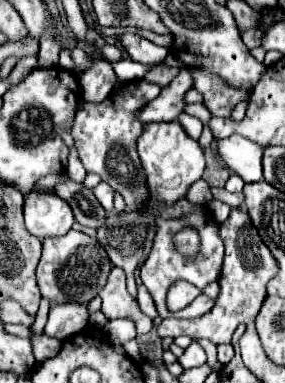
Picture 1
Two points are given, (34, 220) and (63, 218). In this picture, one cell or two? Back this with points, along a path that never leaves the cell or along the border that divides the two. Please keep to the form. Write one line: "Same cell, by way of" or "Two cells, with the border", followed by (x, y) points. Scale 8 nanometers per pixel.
Same cell, by way of (48, 218)

